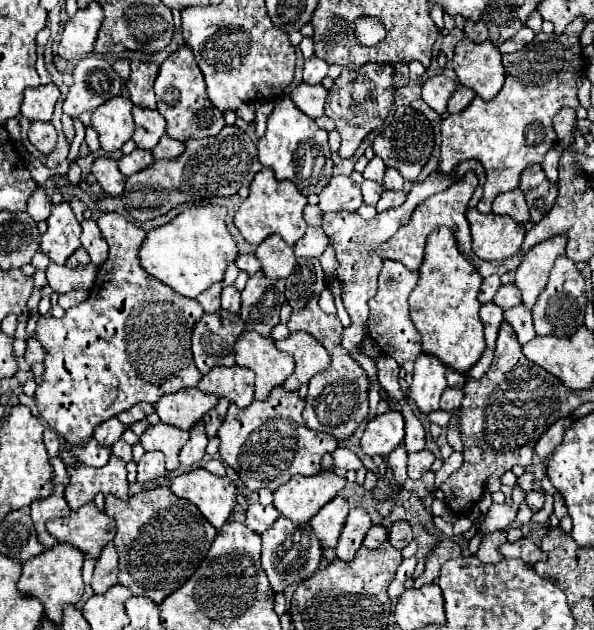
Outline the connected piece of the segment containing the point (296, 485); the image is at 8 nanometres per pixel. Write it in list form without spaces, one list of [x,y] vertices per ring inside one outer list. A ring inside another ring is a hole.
[[[320,470],[314,476],[292,476],[274,492],[274,506],[282,516],[296,524],[310,522],[310,518],[330,502],[346,480],[338,478],[332,470]]]

